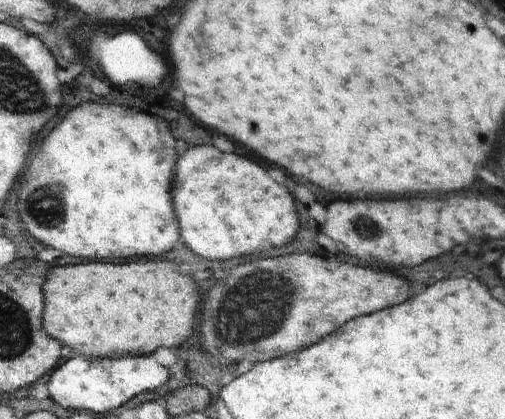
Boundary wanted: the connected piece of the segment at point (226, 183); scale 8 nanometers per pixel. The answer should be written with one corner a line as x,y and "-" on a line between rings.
192,146
176,162
174,176
174,212
180,226
180,240
196,254
208,260
230,260
244,254
256,254
270,248
290,244
298,234
298,214
294,200
286,186
276,184
272,176
256,162
238,156
224,154
214,146

